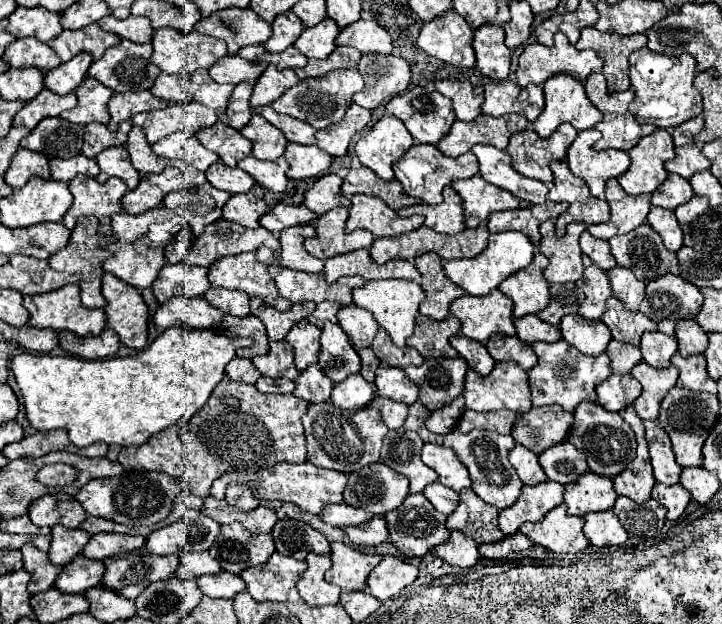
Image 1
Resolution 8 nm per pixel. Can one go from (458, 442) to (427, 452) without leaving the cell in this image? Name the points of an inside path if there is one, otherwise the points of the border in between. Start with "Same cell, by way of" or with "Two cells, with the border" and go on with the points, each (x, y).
Two cells, with the border (441, 442), (445, 448), (452, 449), (452, 451), (454, 451), (454, 453), (458, 456), (458, 459), (468, 468), (470, 479), (472, 482), (471, 488)

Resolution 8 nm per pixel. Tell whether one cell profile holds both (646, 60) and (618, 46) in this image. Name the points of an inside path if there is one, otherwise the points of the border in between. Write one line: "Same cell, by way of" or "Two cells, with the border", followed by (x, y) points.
Two cells, with the border (631, 88), (631, 81), (629, 76), (630, 55), (632, 53), (635, 53), (637, 50), (647, 47)

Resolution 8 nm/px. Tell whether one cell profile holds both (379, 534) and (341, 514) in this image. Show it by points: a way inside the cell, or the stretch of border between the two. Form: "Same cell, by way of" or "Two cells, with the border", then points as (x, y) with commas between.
Two cells, with the border (343, 528), (347, 526), (364, 524), (366, 523), (366, 521), (373, 519), (375, 516)

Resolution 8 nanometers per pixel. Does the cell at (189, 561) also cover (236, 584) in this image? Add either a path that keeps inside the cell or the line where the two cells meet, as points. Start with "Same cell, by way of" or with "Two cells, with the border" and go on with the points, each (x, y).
Two cells, with the border (196, 580), (198, 580), (200, 577), (203, 577), (204, 575), (216, 575), (216, 573), (220, 573), (220, 571), (223, 570)

